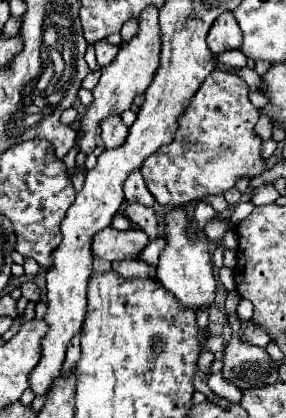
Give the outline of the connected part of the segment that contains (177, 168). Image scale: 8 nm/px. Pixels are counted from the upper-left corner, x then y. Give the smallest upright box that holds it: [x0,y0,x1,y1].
[141,70,267,206]

